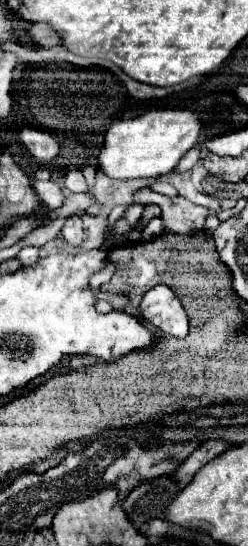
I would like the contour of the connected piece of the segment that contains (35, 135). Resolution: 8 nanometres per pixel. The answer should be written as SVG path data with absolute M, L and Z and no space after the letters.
M30 124L20 126L20 140L30 150L30 154L42 164L50 164L60 152L58 142L48 132L42 132Z

